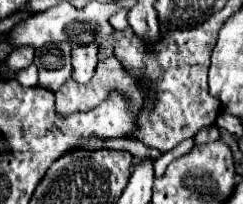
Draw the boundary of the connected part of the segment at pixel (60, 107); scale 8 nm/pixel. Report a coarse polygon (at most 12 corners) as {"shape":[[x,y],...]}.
{"shape":[[116,58],[98,62],[88,84],[68,80],[56,92],[56,112],[70,116],[122,92],[130,112],[142,108],[136,76]]}

